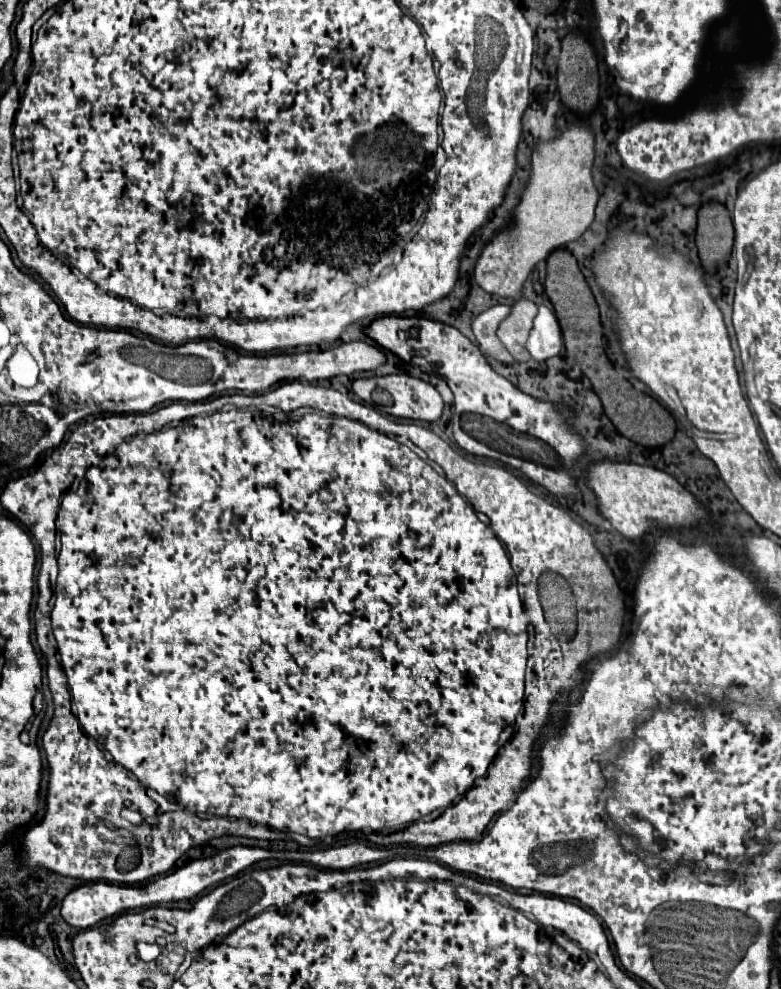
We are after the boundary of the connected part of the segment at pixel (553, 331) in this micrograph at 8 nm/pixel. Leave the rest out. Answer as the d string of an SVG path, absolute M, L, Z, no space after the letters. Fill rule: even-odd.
M544 306L544 314L536 314L526 348L534 360L552 358L562 350L562 332L554 312L548 306Z

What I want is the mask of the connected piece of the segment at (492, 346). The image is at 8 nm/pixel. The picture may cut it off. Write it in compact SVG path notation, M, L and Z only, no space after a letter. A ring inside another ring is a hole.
M496 304L496 306L488 308L486 312L482 312L472 324L476 342L478 342L478 348L482 350L482 354L490 356L490 358L494 358L498 362L504 362L504 364L512 364L514 358L510 356L507 349L506 352L500 350L505 347L496 335L496 328L510 314L510 310L512 308L506 306L506 304Z

